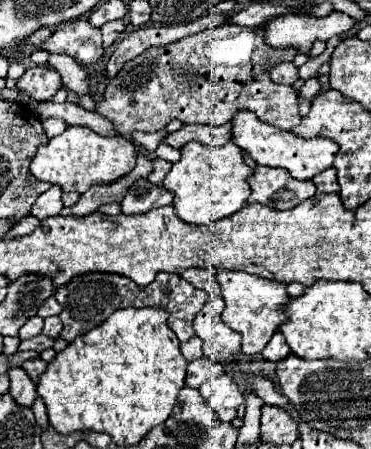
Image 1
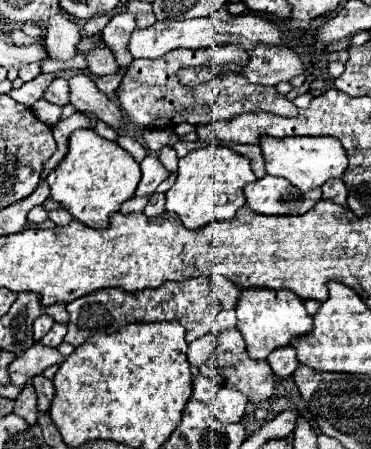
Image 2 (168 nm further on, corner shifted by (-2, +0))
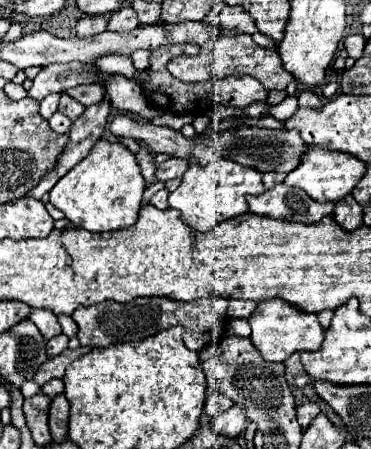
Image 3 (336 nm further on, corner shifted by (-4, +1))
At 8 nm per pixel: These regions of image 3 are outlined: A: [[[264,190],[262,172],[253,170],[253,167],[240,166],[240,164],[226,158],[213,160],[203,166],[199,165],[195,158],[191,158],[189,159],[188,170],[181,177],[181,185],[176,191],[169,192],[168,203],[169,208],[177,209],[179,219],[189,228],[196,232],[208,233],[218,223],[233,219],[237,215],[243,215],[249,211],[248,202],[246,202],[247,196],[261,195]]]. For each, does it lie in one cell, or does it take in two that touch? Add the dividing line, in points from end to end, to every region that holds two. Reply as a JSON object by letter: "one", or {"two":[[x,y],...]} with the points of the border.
{"A":"one"}

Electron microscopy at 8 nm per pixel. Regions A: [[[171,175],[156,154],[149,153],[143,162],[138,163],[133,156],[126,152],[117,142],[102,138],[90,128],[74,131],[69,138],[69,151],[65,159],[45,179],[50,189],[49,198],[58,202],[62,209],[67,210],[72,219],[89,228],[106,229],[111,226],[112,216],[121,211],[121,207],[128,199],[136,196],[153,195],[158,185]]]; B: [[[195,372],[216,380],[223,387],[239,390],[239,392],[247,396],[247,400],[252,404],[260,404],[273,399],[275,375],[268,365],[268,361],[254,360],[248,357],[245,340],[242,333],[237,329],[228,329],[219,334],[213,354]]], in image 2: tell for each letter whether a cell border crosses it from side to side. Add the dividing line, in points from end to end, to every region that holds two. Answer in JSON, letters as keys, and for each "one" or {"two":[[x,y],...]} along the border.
{"A":{"two":[[140,163],[140,178],[134,192],[135,194]]},"B":"one"}

